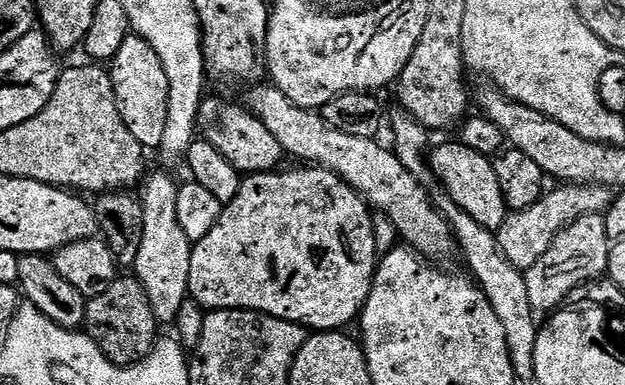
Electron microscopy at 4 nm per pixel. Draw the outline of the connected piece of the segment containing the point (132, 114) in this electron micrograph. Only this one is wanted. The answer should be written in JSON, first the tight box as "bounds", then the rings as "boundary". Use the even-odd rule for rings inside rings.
{"bounds":[110,35,169,150],"boundary":[[[130,35],[126,43],[118,47],[118,55],[112,57],[110,72],[114,99],[122,115],[122,123],[126,123],[126,131],[130,131],[130,135],[134,135],[134,139],[138,139],[138,143],[144,146],[145,150],[159,150],[166,128],[169,84],[158,54],[144,39]]]}

